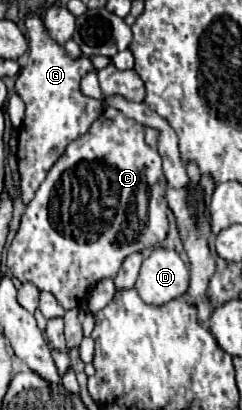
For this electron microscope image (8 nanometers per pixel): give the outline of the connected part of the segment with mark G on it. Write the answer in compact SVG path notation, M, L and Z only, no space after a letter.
M30 16L26 20L28 30L28 62L20 70L16 80L16 92L26 102L26 116L18 130L18 168L22 176L22 202L28 204L34 198L40 182L48 170L64 154L66 146L78 136L86 134L88 126L102 114L102 100L88 98L80 92L80 80L86 72L94 70L88 58L72 60L62 46L56 46L42 26L42 20Z

